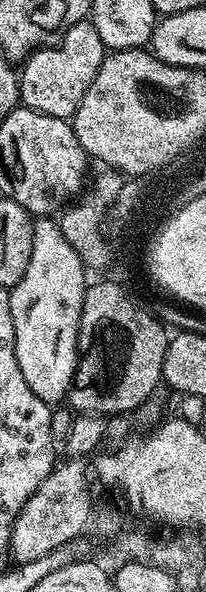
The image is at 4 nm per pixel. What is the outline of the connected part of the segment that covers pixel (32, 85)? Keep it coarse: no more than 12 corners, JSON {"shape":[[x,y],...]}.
{"shape":[[91,21],[32,52],[19,101],[69,119],[106,55]]}

